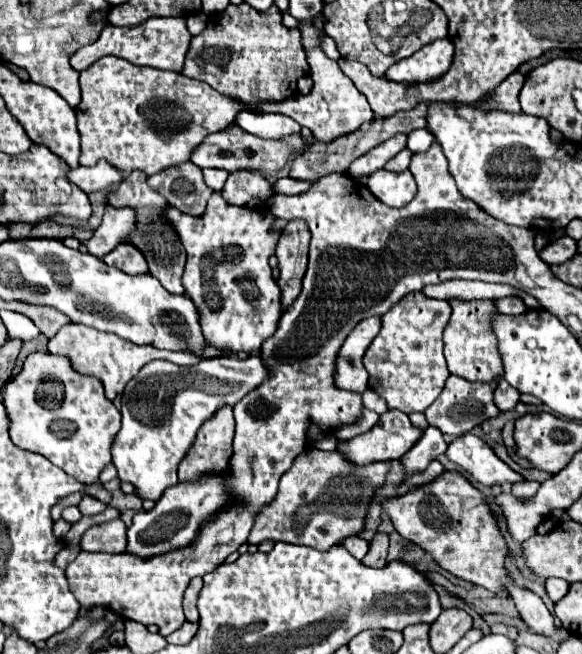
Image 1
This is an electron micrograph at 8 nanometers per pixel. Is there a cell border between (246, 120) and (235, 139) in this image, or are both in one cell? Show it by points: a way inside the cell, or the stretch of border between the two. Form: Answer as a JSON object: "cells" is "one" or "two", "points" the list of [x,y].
{"cells":"two","points":[[235,125],[240,127],[242,131],[247,131],[249,134],[256,135],[256,137],[261,137],[263,140],[276,140],[277,142],[281,140]]}

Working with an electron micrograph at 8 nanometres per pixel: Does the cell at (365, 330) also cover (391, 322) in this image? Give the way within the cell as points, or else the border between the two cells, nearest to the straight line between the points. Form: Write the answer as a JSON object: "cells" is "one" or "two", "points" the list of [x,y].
{"cells":"two","points":[[369,388],[369,373],[364,367],[363,358],[374,337],[380,332],[380,316]]}

